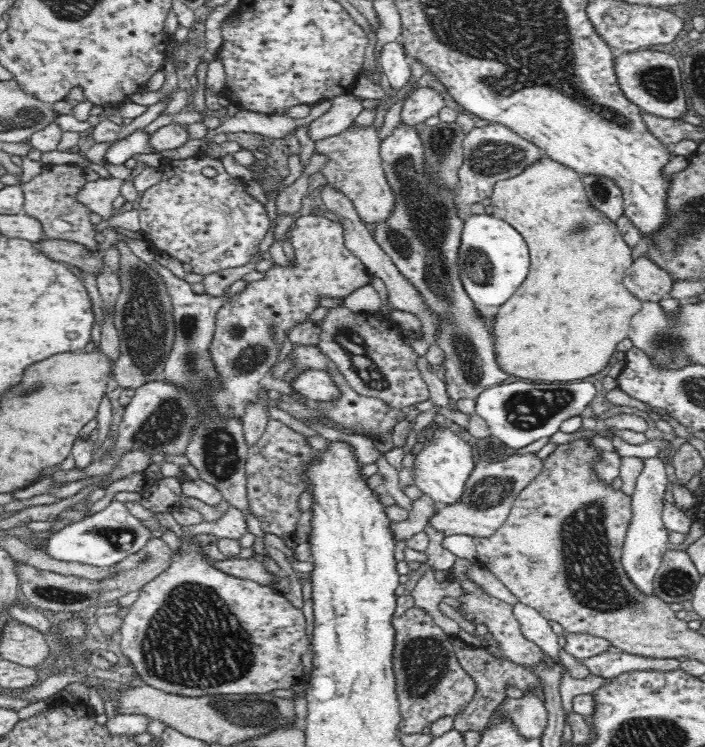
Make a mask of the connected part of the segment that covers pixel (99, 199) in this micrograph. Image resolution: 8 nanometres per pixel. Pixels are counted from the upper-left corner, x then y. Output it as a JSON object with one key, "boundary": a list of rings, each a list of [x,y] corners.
{"boundary":[[[112,177],[86,182],[86,186],[78,192],[78,199],[86,204],[91,212],[96,212],[102,216],[103,220],[109,220],[114,215],[112,201],[120,195],[122,181]]]}

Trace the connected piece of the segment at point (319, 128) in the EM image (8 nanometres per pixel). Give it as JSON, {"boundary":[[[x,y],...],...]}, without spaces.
{"boundary":[[[338,93],[330,100],[330,106],[309,124],[312,140],[321,139],[342,132],[351,126],[364,108],[363,99],[354,93]]]}

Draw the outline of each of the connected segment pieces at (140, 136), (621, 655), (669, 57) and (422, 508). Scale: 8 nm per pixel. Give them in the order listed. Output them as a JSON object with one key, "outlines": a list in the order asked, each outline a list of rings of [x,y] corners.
{"outlines":[[[[144,128],[133,130],[126,136],[116,139],[108,145],[103,156],[103,166],[124,165],[126,160],[138,156],[138,154],[158,154],[158,149],[150,145],[152,135]]],[[[604,650],[585,658],[582,663],[588,667],[590,673],[603,678],[611,678],[630,670],[674,670],[679,667],[680,661],[678,658],[645,657],[620,650]]],[[[646,48],[618,53],[614,70],[624,95],[646,112],[665,119],[681,119],[686,116],[689,104],[682,84],[682,71],[678,67],[674,52],[666,54]]],[[[426,493],[412,500],[407,519],[397,523],[392,522],[395,538],[397,540],[408,540],[414,534],[423,532],[427,526],[428,519],[434,512],[434,506],[436,504],[439,504],[439,502]]]]}

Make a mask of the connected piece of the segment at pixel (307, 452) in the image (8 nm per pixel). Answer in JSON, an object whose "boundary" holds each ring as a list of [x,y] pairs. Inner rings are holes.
{"boundary":[[[271,418],[262,436],[249,446],[245,462],[247,495],[253,515],[261,522],[265,534],[282,537],[296,530],[301,515],[297,509],[298,496],[305,491],[305,484],[299,476],[315,452],[302,434]]]}

